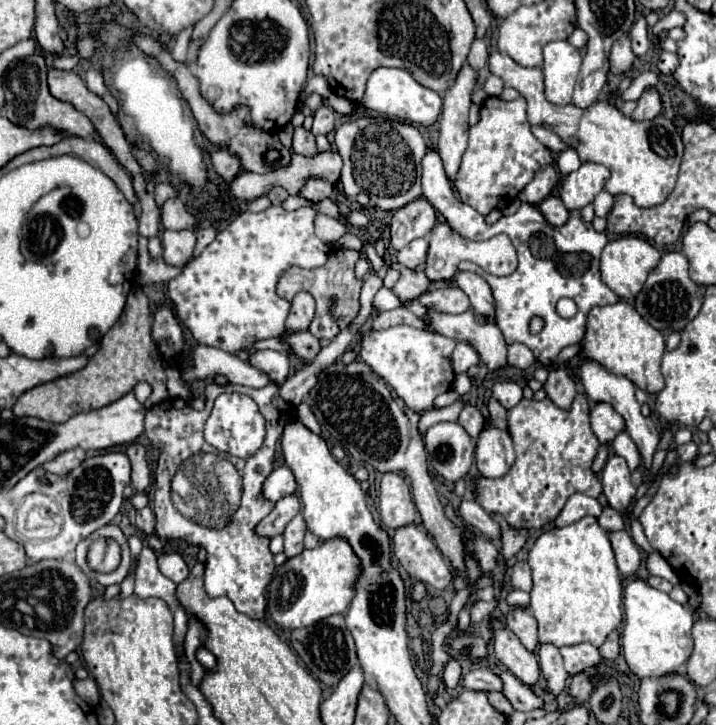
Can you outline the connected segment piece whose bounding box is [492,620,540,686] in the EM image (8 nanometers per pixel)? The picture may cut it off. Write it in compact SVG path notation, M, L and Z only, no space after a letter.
M492 620L494 628L494 654L496 658L526 686L534 686L540 678L540 666L532 652L522 648L522 642L502 626L500 620Z

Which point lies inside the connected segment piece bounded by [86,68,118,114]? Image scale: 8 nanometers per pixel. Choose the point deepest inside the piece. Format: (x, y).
(94, 81)

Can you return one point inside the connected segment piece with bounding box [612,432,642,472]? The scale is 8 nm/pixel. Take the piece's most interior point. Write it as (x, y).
(623, 446)

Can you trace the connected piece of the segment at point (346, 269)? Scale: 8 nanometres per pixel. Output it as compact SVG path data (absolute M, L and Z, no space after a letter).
M332 250L328 256L328 262L320 268L312 270L302 270L302 268L290 268L282 274L278 282L278 294L284 300L292 300L298 292L308 292L316 300L316 316L310 324L310 332L316 338L328 338L332 340L342 328L346 328L358 314L360 310L360 290L362 290L362 280L354 276L354 264L358 262L360 252L356 250Z

